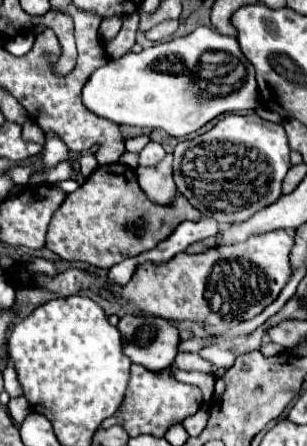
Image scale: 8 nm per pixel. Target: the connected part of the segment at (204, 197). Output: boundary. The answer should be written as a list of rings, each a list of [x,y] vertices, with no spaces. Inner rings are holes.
[[[255,113],[223,117],[211,131],[181,141],[173,151],[173,177],[181,195],[203,215],[219,223],[243,223],[281,197],[281,183],[291,167],[283,125],[267,123]]]

